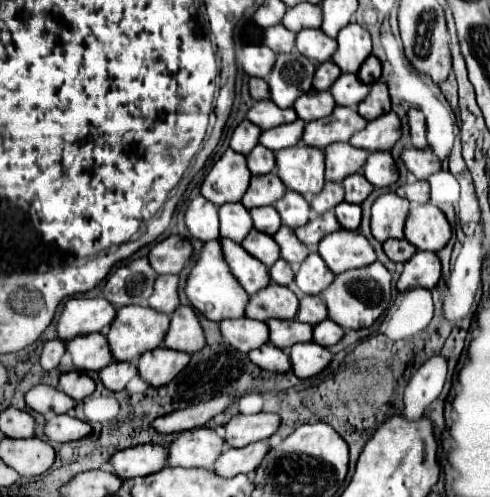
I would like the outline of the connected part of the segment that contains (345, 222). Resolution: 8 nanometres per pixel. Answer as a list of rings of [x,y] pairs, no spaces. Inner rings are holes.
[[[341,202],[341,204],[335,206],[335,216],[337,216],[341,228],[345,228],[345,230],[357,230],[357,226],[361,222],[361,208],[357,204]]]

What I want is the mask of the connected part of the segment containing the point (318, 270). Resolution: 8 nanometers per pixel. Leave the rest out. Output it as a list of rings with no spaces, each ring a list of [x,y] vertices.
[[[311,252],[295,274],[295,286],[303,294],[319,294],[325,286],[329,286],[333,282],[333,278],[335,278],[335,274],[327,268],[327,264],[319,256],[319,252]]]

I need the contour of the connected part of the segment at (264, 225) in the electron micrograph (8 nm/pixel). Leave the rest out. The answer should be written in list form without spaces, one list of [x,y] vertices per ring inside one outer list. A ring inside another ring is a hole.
[[[273,206],[249,210],[249,214],[253,218],[253,226],[259,232],[265,232],[269,236],[273,236],[279,230],[279,226],[281,226],[281,218],[279,218],[279,214],[277,214],[277,210]]]

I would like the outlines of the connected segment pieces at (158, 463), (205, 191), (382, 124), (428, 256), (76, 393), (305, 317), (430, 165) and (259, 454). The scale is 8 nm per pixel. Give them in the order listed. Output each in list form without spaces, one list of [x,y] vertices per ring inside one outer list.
[[[141,444],[133,448],[125,448],[115,452],[109,458],[111,472],[117,474],[121,480],[145,476],[157,472],[165,466],[165,448],[155,444]]]
[[[227,148],[207,172],[201,184],[201,194],[215,206],[239,202],[241,194],[245,194],[245,186],[249,186],[249,178],[251,174],[245,166],[245,156]]]
[[[387,112],[375,120],[369,120],[367,126],[359,132],[355,132],[349,140],[355,148],[365,148],[369,152],[373,150],[391,150],[393,144],[401,136],[401,122],[395,112]]]
[[[417,252],[409,262],[403,264],[401,276],[397,280],[397,290],[407,288],[435,288],[441,278],[441,262],[433,252]]]
[[[67,372],[61,374],[57,388],[71,396],[73,400],[83,400],[95,390],[95,382],[85,372]]]
[[[303,296],[299,300],[299,310],[295,316],[299,322],[307,322],[307,324],[317,324],[321,320],[327,318],[327,310],[325,310],[325,302],[319,296]]]
[[[413,146],[403,148],[401,150],[401,160],[407,166],[407,170],[415,178],[421,178],[421,180],[425,180],[429,174],[441,170],[441,162],[431,152],[431,148],[425,148],[425,150],[419,150],[419,148],[413,148]]]
[[[267,440],[249,444],[245,448],[225,448],[211,466],[211,470],[221,478],[233,478],[235,474],[251,474],[259,466],[267,450],[269,450]]]

